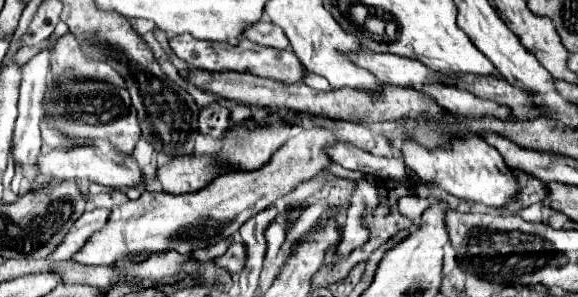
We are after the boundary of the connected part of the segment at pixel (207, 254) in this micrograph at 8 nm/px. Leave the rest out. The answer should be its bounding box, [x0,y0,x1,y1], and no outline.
[193,238,233,260]

